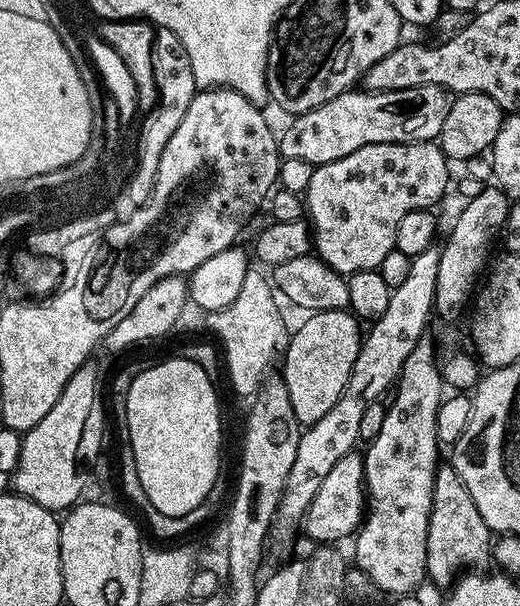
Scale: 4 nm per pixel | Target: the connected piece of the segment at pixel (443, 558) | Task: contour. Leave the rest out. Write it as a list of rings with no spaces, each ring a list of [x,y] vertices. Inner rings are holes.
[[[451,463],[438,464],[435,475],[435,487],[431,499],[431,519],[427,531],[427,567],[428,580],[437,585],[449,587],[454,584],[470,567],[481,567],[491,557],[491,530],[483,523],[467,483],[459,479],[459,471]]]

